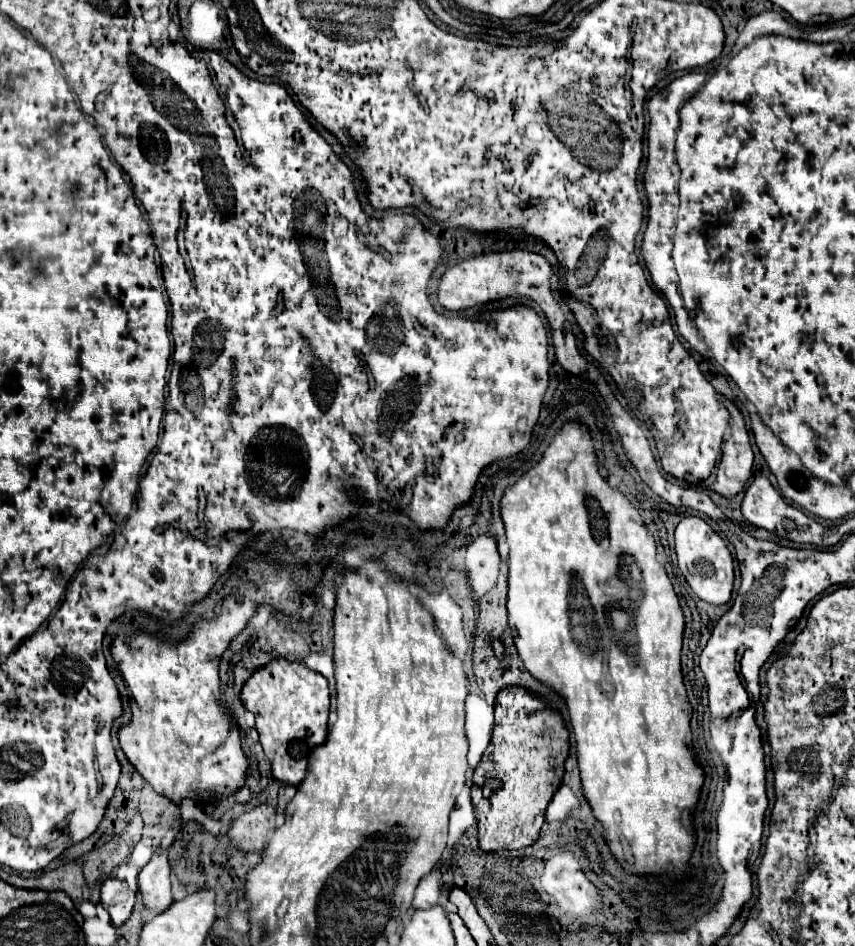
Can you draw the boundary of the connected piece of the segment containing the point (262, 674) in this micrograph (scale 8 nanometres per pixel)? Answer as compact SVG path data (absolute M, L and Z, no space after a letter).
M275 658L245 682L241 704L255 714L259 742L271 762L273 776L283 784L299 786L307 774L305 760L327 738L329 688L319 688L319 672L309 670L301 662Z

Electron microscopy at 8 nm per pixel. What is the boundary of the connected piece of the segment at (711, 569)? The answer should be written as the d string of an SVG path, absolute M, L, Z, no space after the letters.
M683 518L675 528L675 552L681 574L697 598L709 604L727 604L733 588L733 556L725 540L701 518Z

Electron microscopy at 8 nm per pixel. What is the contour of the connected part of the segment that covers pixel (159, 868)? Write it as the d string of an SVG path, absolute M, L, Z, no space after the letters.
M157 850L147 866L139 872L139 892L141 902L153 912L163 912L171 906L173 898L167 850Z

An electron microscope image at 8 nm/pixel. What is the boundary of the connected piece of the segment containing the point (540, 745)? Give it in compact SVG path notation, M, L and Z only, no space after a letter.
M505 688L495 698L495 726L491 744L473 776L471 798L479 822L483 852L527 848L535 844L545 820L545 808L565 774L569 732L557 712L525 688Z

